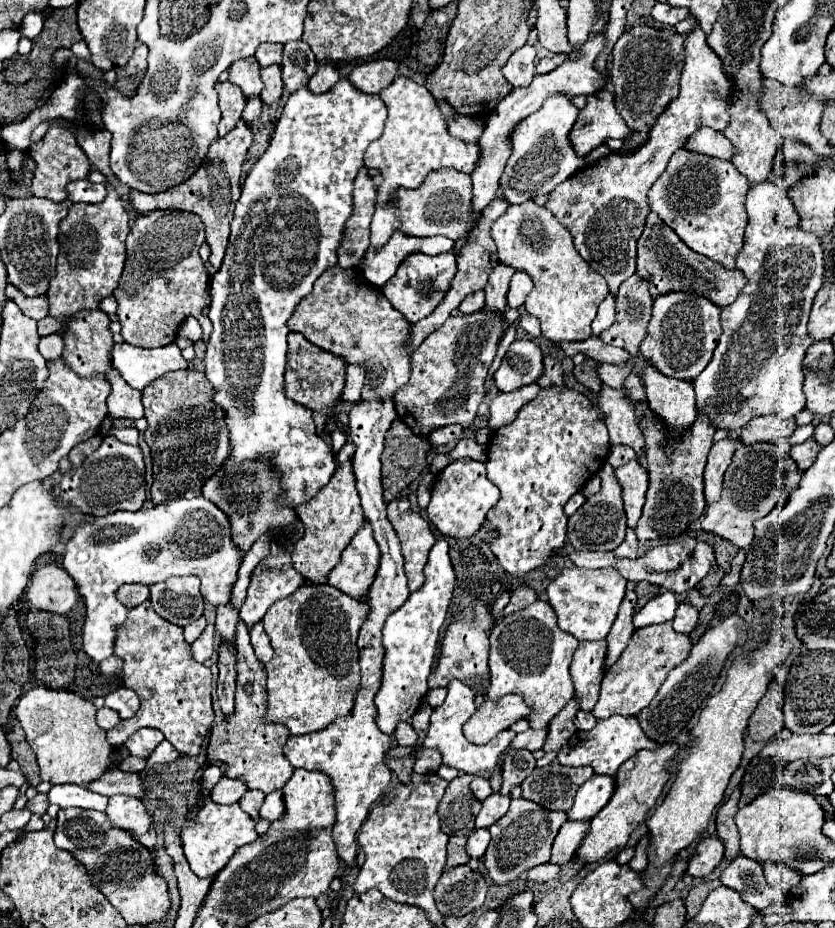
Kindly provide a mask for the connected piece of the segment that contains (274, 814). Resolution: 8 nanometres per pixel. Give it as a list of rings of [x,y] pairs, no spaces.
[[[276,790],[272,794],[266,796],[262,808],[260,808],[260,816],[274,822],[284,814],[284,800],[281,790]]]

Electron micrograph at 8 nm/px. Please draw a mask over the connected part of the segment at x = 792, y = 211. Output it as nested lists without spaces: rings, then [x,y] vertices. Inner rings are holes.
[[[782,198],[780,208],[776,212],[776,220],[778,220],[778,224],[782,224],[786,228],[788,226],[796,226],[800,222],[800,216],[798,216],[798,212],[796,212],[796,208],[794,208],[790,198]]]

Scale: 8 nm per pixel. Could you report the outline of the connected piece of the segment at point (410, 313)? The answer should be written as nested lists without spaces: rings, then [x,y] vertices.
[[[454,250],[444,252],[440,256],[424,256],[422,252],[416,252],[408,258],[404,258],[404,262],[396,270],[396,274],[382,288],[382,292],[388,298],[388,302],[400,314],[406,316],[406,322],[416,324],[424,316],[432,314],[434,308],[440,304],[440,300],[444,300],[444,296],[448,294],[448,288],[452,286],[454,276],[456,276],[456,254],[454,254]]]

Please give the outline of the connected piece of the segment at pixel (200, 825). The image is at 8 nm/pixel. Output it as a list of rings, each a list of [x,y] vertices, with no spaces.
[[[215,765],[208,766],[204,769],[203,782],[204,792],[204,808],[198,812],[198,816],[192,822],[182,824],[182,846],[184,846],[184,856],[190,864],[190,868],[197,876],[214,876],[232,858],[232,854],[248,844],[254,842],[258,838],[256,830],[254,830],[254,820],[238,806],[238,804],[230,804],[230,806],[222,806],[212,802],[209,794],[214,785],[222,777],[222,771]]]

